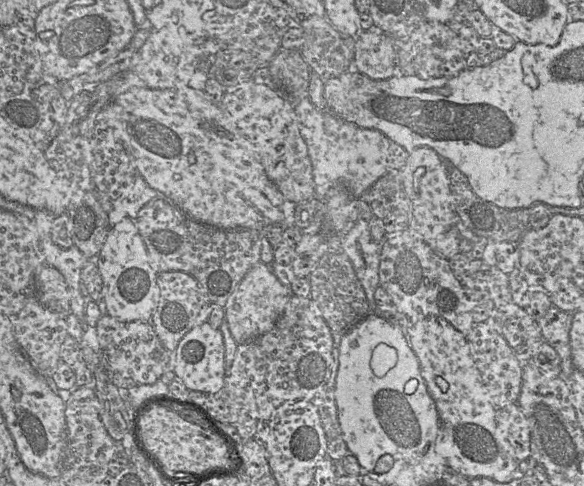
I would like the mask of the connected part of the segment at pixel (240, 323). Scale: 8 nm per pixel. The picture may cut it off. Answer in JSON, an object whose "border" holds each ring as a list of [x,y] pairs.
{"border":[[[261,261],[254,265],[229,296],[225,320],[237,344],[252,341],[270,331],[280,318],[290,298],[290,290],[274,275],[269,265]]]}

